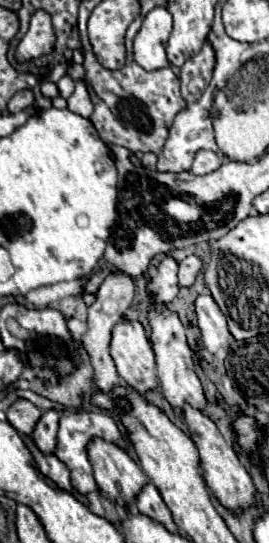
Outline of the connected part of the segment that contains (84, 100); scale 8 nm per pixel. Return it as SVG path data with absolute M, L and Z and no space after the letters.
M76 82L74 94L68 98L68 108L72 112L84 116L84 118L88 118L94 112L94 104L90 102L90 96L88 96L88 90L86 90L84 82Z

